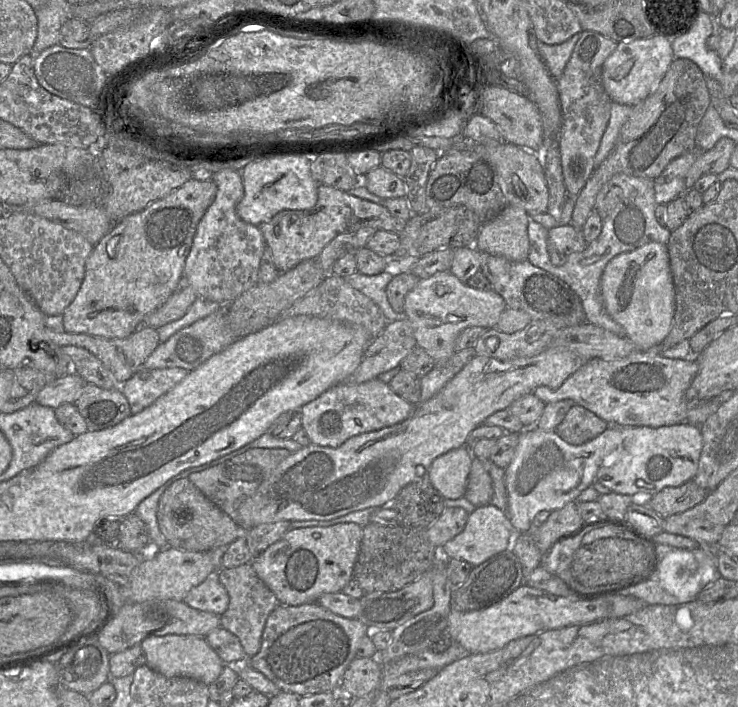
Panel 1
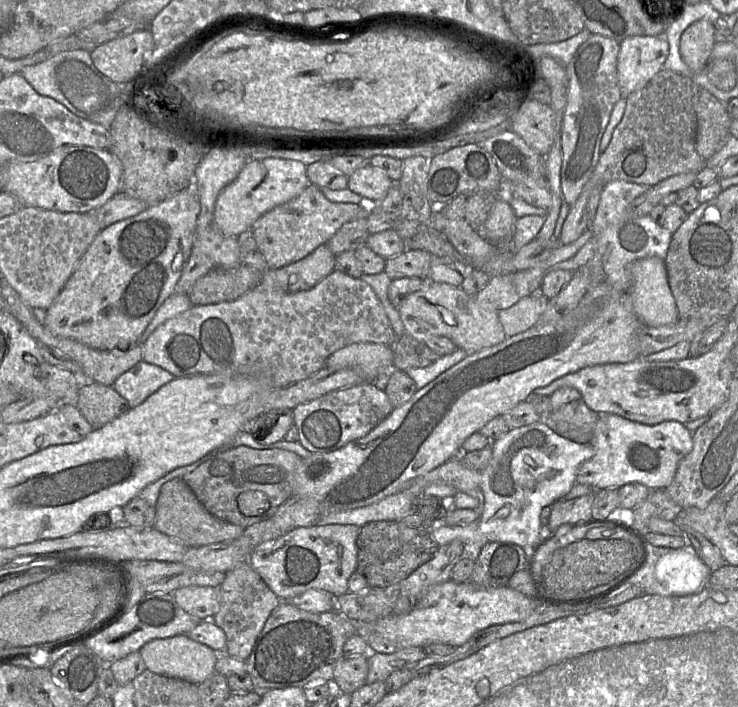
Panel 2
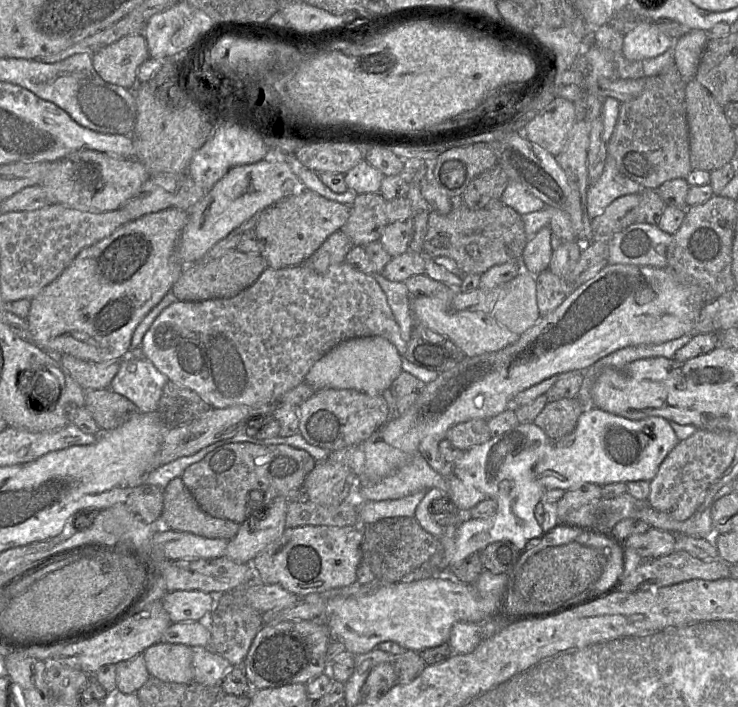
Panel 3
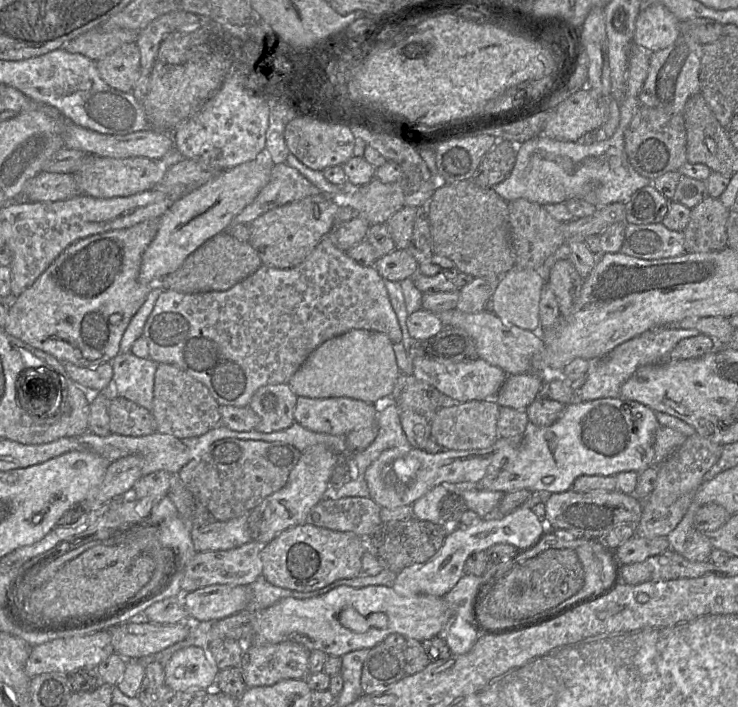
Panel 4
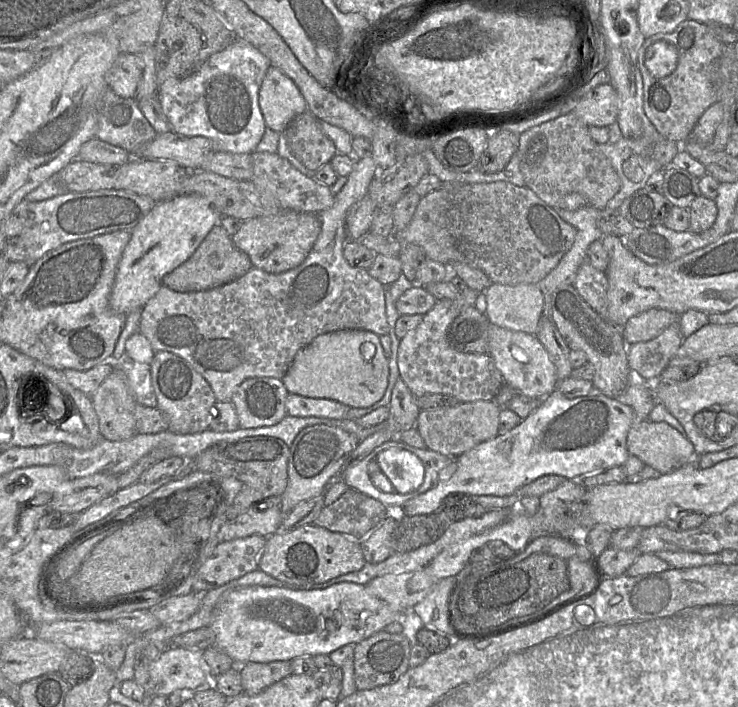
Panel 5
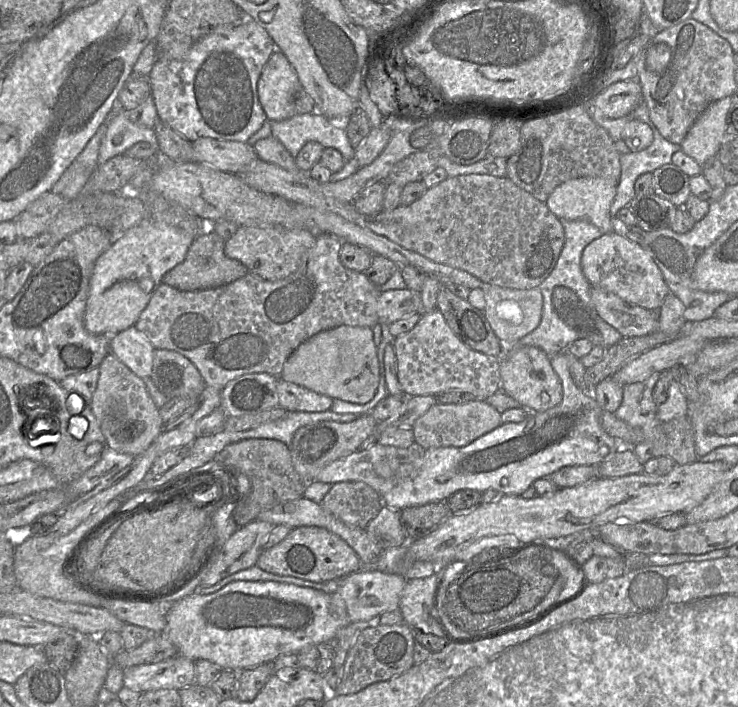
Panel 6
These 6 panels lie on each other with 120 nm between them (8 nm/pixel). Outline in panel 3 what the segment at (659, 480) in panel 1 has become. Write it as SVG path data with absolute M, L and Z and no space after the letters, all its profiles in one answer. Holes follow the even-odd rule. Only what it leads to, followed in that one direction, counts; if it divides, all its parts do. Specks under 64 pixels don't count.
M592 407L582 412L572 433L553 441L549 451L535 464L534 474L546 490L568 491L586 483L604 486L615 482L651 481L680 440L663 417L631 420Z

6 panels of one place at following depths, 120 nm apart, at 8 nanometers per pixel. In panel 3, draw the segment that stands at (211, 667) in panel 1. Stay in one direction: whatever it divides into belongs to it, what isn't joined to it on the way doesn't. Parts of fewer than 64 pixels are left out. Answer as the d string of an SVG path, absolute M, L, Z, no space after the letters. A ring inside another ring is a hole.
M157 642L151 646L149 646L148 648L145 649L145 651L143 652L143 657L145 660L145 664L147 667L148 672L150 673L151 676L158 678L159 680L163 681L163 682L176 682L176 683L181 683L181 684L190 684L193 682L193 667L192 667L192 659L193 659L193 654L194 651L197 650L197 648L208 648L208 647L190 647L190 646L186 646L184 644L175 644L175 643L167 643L167 642Z

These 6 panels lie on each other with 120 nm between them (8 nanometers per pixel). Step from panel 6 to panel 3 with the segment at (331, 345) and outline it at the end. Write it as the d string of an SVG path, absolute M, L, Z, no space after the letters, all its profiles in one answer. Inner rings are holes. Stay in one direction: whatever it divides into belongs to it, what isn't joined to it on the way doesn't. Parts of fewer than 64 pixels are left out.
M381 336L345 340L327 352L307 373L304 382L316 391L352 389L371 395L382 395L403 371L402 356L389 340Z

